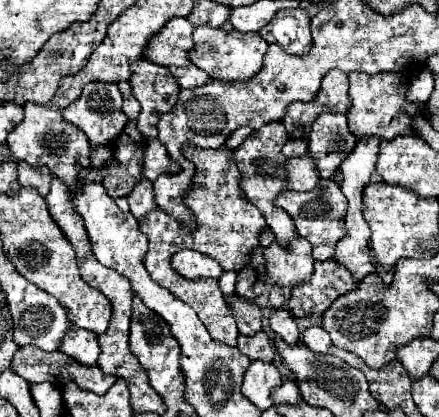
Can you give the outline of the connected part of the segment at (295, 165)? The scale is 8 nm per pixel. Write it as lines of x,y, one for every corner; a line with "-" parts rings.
305,152
303,156
295,156
287,160
287,172
289,172
289,190
311,190
319,184
319,172
315,170
317,164

